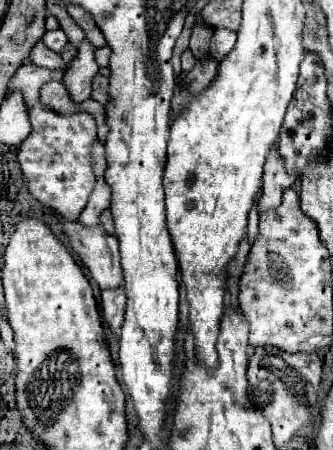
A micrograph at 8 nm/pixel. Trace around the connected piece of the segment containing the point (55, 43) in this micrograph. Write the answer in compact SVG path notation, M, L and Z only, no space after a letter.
M58 28L58 30L54 30L54 32L46 32L46 34L42 36L42 42L44 42L50 50L54 50L54 52L62 52L64 44L68 42L68 38L66 38L66 34Z

